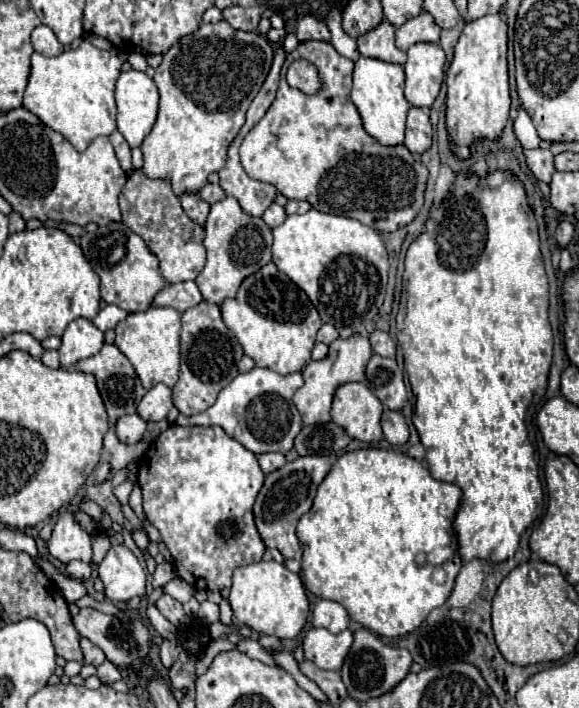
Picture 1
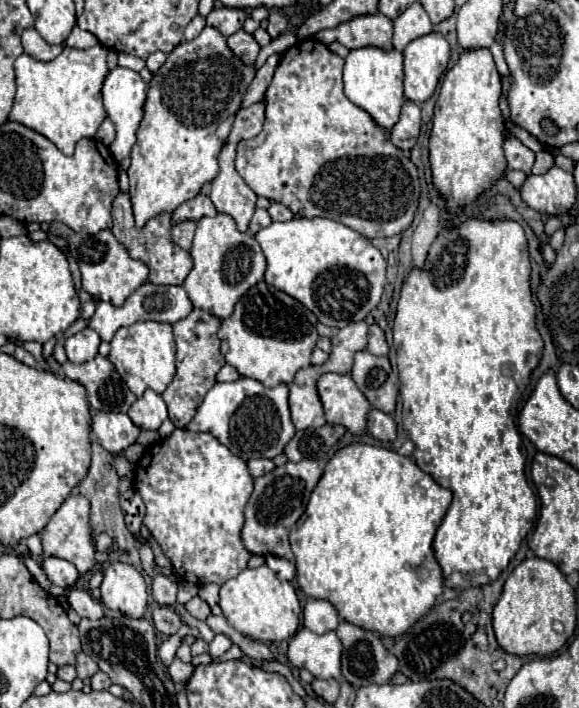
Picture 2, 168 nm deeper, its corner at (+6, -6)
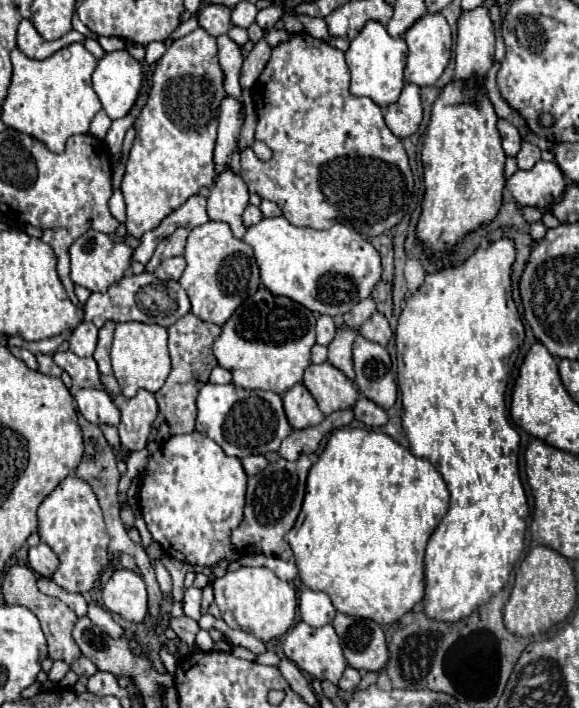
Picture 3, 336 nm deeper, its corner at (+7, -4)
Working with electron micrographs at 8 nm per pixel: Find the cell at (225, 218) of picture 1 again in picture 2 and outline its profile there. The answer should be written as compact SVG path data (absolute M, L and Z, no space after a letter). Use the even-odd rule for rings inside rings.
M217 214L213 218L201 218L197 222L193 248L193 268L183 282L185 292L195 308L201 308L221 320L233 314L237 300L265 274L265 256L257 246L257 240L245 232L239 232L233 218Z

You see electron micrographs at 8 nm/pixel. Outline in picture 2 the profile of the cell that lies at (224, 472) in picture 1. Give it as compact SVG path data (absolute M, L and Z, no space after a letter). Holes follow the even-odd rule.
M175 428L169 438L143 452L135 466L135 490L141 494L147 508L143 524L151 530L153 538L171 560L179 580L197 586L209 582L221 586L247 568L251 554L241 546L241 526L245 504L253 492L253 478L245 460L233 456L225 446L221 446L221 442L217 442L215 436Z

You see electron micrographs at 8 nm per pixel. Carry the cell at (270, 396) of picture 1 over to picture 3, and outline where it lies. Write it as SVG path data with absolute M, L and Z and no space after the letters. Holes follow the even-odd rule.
M232 382L230 384L204 384L198 400L198 418L196 418L196 430L210 436L216 444L222 446L222 450L228 456L236 456L236 458L246 458L250 454L266 454L270 450L278 450L282 440L292 432L288 418L284 414L282 408L282 396L270 390L246 390L246 388L238 388Z

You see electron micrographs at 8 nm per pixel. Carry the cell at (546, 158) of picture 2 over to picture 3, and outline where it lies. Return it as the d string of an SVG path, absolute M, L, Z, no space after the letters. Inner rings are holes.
M522 142L522 148L520 148L520 152L518 152L516 160L518 160L518 166L520 166L520 170L534 168L534 164L536 164L538 160L542 160L542 158L540 158L540 148L538 148L536 144Z

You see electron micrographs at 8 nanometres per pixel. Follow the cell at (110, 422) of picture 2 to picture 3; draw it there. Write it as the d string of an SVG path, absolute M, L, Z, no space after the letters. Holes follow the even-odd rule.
M78 390L74 394L78 412L92 424L102 426L102 424L110 424L110 426L118 426L120 424L120 410L116 408L114 400L104 392L104 390Z

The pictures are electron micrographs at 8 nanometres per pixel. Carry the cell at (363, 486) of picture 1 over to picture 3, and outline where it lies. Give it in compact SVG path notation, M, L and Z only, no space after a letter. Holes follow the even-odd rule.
M340 428L334 430L322 456L318 458L318 462L310 468L308 474L308 484L306 484L306 496L304 496L304 506L298 515L298 518L290 532L286 534L286 540L294 552L295 564L298 569L300 580L310 588L310 590L320 590L326 592L334 604L334 608L342 614L348 616L358 616L358 618L368 618L374 620L380 626L386 624L394 624L398 622L406 612L410 612L418 602L422 602L424 598L424 550L426 550L426 542L430 538L430 534L434 532L434 528L440 524L440 520L444 518L446 510L448 510L448 488L446 482L442 480L440 472L424 458L414 456L408 448L400 446L398 442L394 442L388 434L376 432L376 430L362 430L362 428Z

